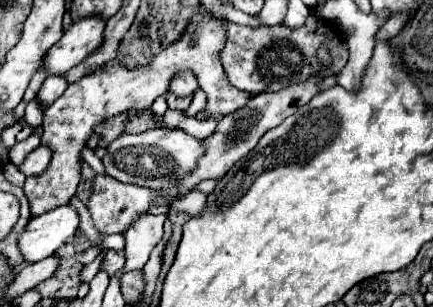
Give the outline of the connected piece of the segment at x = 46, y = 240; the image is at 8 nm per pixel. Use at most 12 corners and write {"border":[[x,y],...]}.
{"border":[[63,205],[29,219],[19,247],[27,263],[51,257],[79,229]]}

